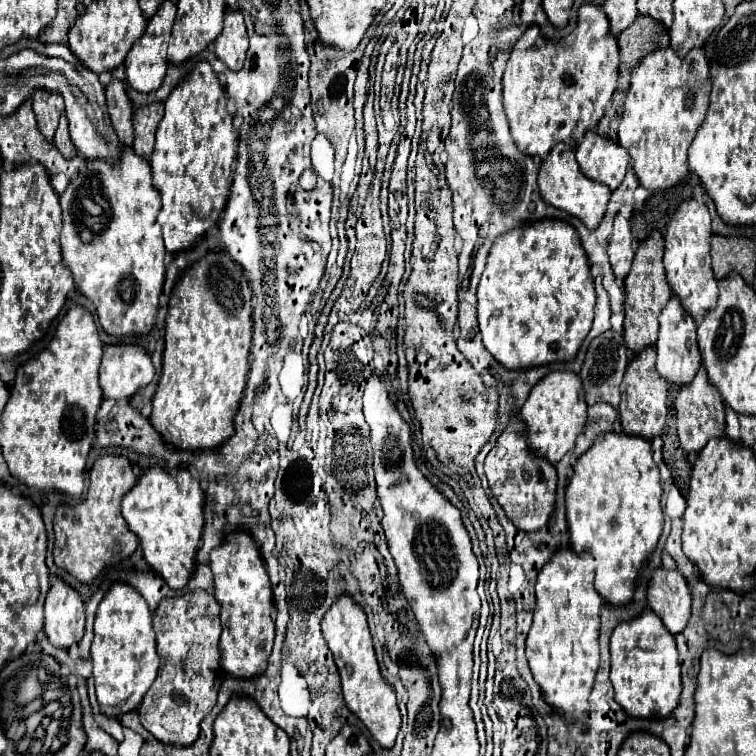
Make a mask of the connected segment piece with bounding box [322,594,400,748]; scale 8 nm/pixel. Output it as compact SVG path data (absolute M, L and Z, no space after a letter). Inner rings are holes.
M342 594L332 604L332 608L324 614L322 634L328 642L328 648L334 654L334 662L342 678L342 692L344 692L346 706L366 724L366 728L380 742L380 746L392 748L400 730L400 710L396 706L396 694L394 694L394 688L380 674L366 614L352 600L352 596Z

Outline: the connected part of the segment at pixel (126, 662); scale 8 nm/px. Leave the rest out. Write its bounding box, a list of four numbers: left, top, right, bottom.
[92,584,160,716]

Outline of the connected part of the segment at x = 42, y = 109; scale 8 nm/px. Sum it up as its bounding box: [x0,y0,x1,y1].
[32,90,64,142]

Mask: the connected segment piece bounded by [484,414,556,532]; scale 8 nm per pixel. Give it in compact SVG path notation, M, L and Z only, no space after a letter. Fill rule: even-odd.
M516 414L516 420L508 422L506 432L500 436L498 444L490 450L484 462L486 478L490 484L492 494L500 502L500 506L506 510L508 518L520 528L520 530L540 530L546 526L552 510L554 510L554 496L556 496L556 468L534 454L530 454L526 444L526 432L524 422L520 422L520 416Z

